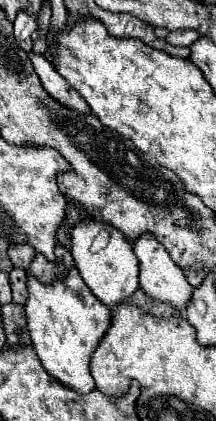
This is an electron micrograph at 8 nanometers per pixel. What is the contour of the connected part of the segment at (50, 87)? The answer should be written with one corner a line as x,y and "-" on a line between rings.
30,52
30,60
32,60
32,66
36,70
36,74
40,76
40,82
44,86
44,90
56,98
60,104
64,106
70,106
82,114
90,114
88,110
88,104
80,98
80,94
76,94
76,90
72,90
72,86
56,72
56,68
50,64
48,58
44,58
42,54
36,54
36,52

